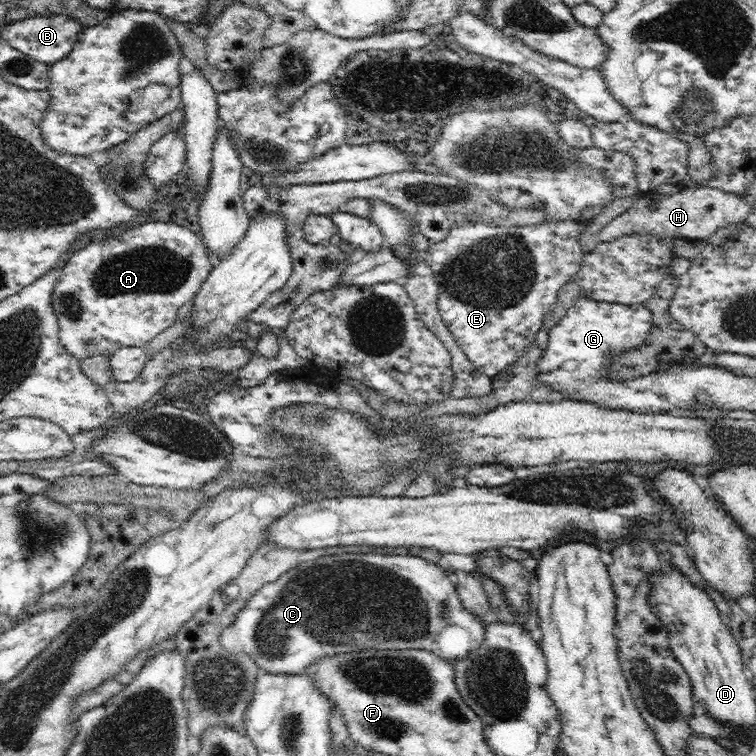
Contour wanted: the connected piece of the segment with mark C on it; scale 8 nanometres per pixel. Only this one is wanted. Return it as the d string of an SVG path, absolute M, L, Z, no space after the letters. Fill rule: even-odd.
M340 554L338 558L334 556L324 556L320 566L320 560L314 562L314 566L300 564L292 568L290 572L281 575L280 579L274 582L266 583L265 586L255 593L255 596L249 598L247 603L236 612L232 624L221 631L219 638L220 644L228 651L236 654L247 654L256 664L257 668L264 668L268 673L293 675L303 671L308 671L316 660L340 654L340 652L352 652L362 649L384 649L384 650L406 650L406 649L424 649L436 653L440 658L456 664L458 660L468 656L469 652L476 650L485 637L485 622L476 617L474 613L462 607L462 599L458 597L457 588L452 580L446 576L446 572L438 566L432 564L420 556L394 556L394 554Z

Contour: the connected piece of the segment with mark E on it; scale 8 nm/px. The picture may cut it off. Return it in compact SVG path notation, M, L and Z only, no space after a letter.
M572 220L517 227L468 221L452 227L444 240L430 244L423 258L433 270L438 285L439 313L458 346L480 374L489 377L500 374L534 344L537 332L544 327L544 317L556 302L560 287L574 281L581 267L585 253L580 249L578 235L586 228L587 224Z

